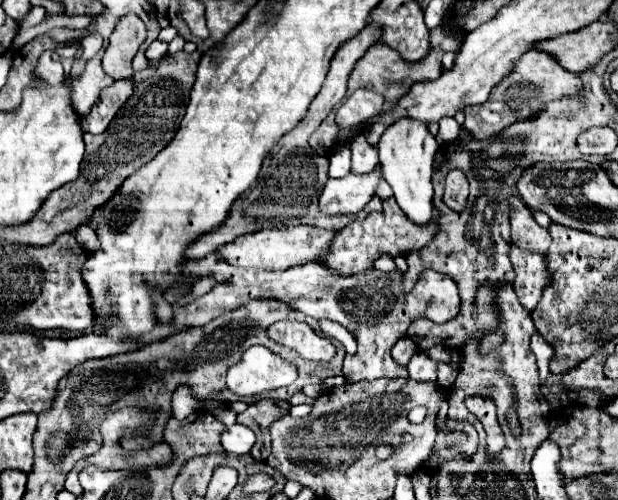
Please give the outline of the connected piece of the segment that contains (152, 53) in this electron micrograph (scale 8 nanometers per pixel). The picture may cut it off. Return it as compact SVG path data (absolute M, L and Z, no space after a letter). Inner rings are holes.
M155 40L154 42L152 42L145 52L145 55L148 60L153 62L161 60L161 58L163 58L165 54L167 54L167 44L160 40Z

